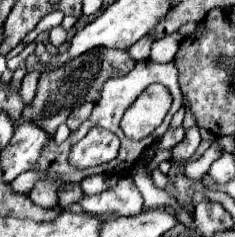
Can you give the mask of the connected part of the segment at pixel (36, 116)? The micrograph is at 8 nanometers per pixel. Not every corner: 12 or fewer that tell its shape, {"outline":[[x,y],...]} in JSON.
{"outline":[[94,48],[40,76],[24,120],[46,132],[136,62]]}

